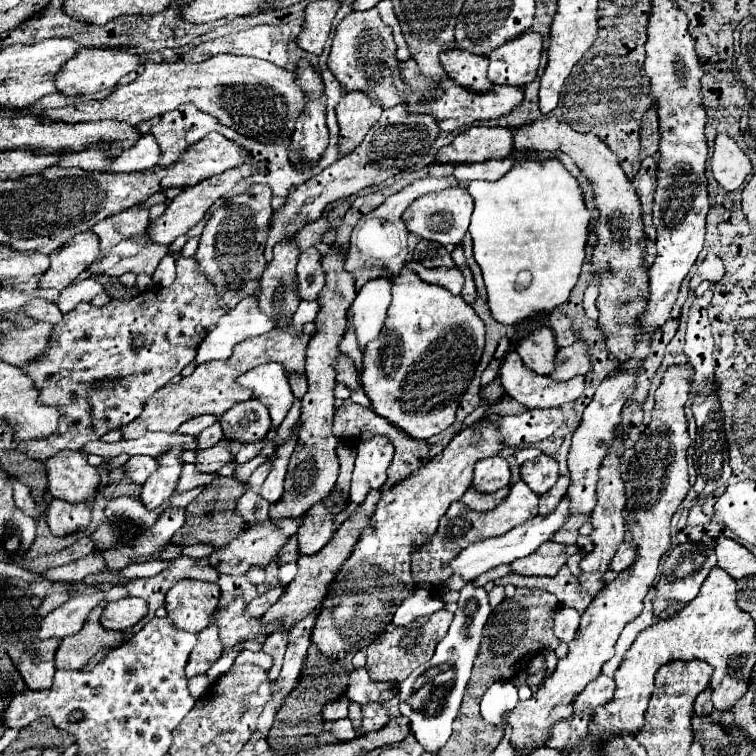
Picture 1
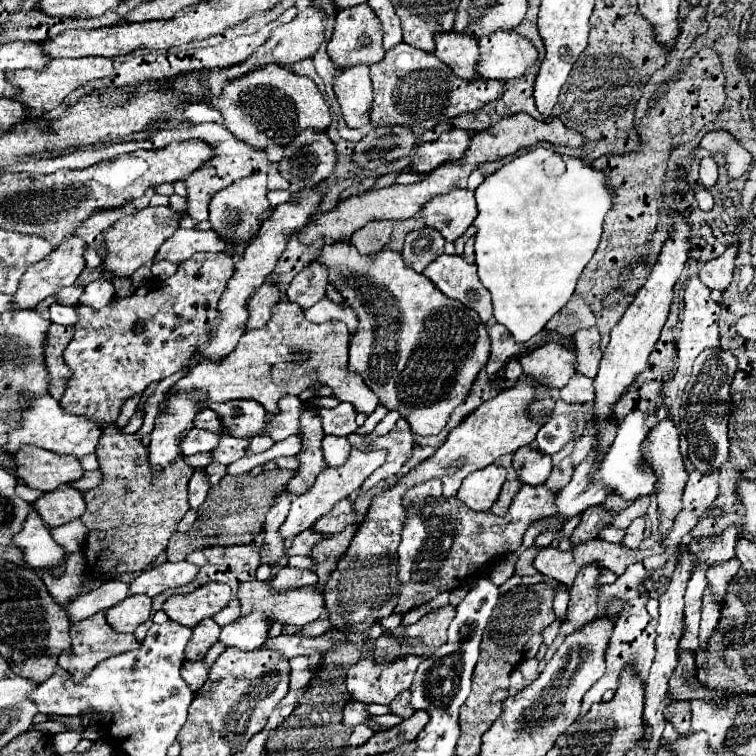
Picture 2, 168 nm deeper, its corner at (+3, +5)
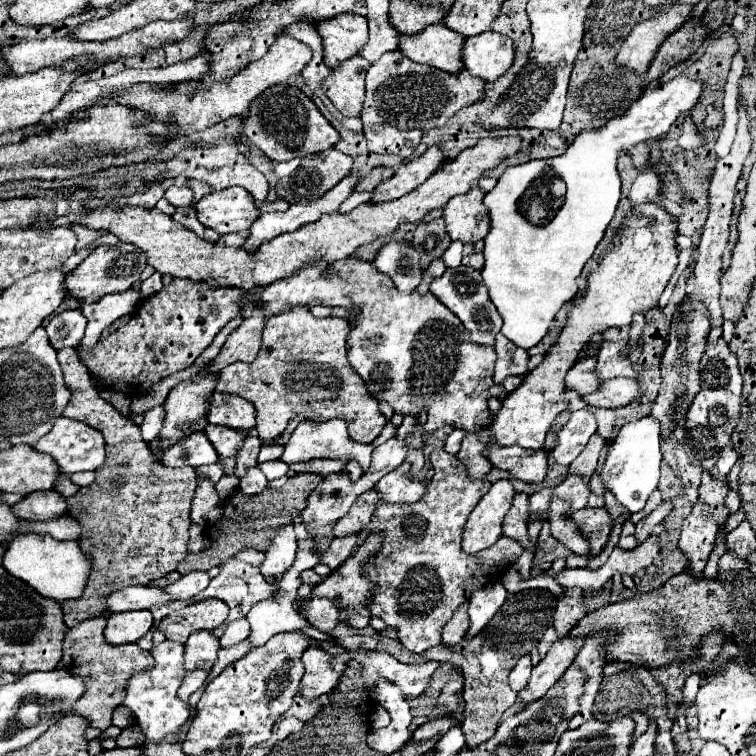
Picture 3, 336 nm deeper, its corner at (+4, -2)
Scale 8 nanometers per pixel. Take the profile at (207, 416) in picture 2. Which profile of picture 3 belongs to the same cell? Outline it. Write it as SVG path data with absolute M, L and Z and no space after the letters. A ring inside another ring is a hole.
M210 423L206 425L204 433L210 439L210 443L214 445L214 449L218 451L220 459L222 457L234 457L242 439L246 437L240 431L234 431L230 427L220 427L220 425L210 425Z

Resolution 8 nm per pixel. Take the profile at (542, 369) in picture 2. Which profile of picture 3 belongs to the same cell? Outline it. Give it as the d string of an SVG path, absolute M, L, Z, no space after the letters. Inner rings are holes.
M592 357L576 361L574 367L566 373L566 389L576 391L578 395L592 393L600 385L600 381L596 379L596 373L594 373L594 365L596 363Z

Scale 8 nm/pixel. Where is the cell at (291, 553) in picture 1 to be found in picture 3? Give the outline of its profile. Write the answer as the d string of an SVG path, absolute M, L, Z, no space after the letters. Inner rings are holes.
M350 535L350 537L344 537L344 539L332 539L330 541L330 545L328 545L328 549L324 549L324 551L320 551L320 559L322 559L322 563L324 565L328 565L330 569L336 569L336 567L340 567L350 555L352 555L352 551L358 547L358 543L356 543L356 537L354 535Z

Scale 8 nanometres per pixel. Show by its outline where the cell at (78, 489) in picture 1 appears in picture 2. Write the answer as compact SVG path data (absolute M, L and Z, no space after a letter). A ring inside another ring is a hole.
M21 446L13 452L13 460L17 480L41 492L55 490L59 484L69 484L83 476L83 468L73 456L53 456L53 452L37 446Z

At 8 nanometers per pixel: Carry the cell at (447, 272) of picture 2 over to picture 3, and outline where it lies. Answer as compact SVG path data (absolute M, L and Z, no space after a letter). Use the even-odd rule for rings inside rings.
M460 265L456 269L446 269L444 275L436 277L432 283L430 283L430 291L454 313L460 317L460 321L464 323L464 327L472 333L472 341L474 343L480 343L480 345L494 345L494 337L496 333L500 333L500 325L502 325L502 319L496 311L496 307L492 305L490 297L488 297L488 291L482 283L482 277L480 277L480 271L472 269L472 267L466 267L466 265Z

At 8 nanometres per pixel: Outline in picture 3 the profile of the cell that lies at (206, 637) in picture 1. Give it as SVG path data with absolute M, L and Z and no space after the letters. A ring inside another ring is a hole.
M196 631L186 641L184 653L184 667L186 671L194 669L212 669L216 661L216 653L220 649L218 639L212 631Z

